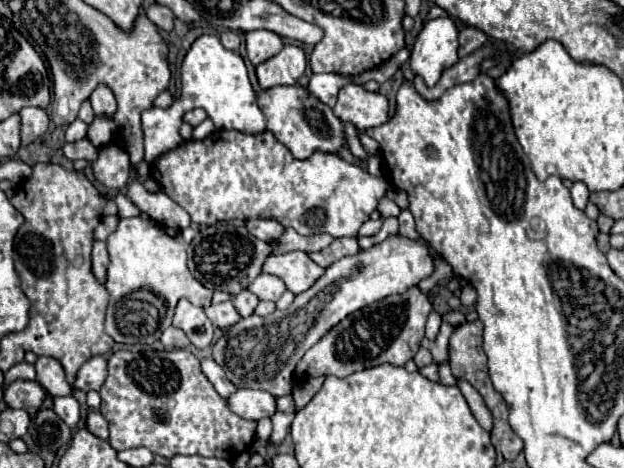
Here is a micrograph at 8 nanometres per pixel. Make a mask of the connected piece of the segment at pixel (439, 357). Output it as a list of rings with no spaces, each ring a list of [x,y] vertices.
[[[443,321],[443,325],[441,325],[439,335],[437,335],[437,339],[435,339],[435,341],[429,341],[429,339],[423,339],[421,341],[421,347],[431,351],[433,361],[435,361],[437,365],[445,363],[445,361],[447,361],[447,357],[449,357],[449,337],[451,337],[451,333],[453,333],[453,331],[455,331],[455,327],[453,327],[453,325],[449,325],[447,321]]]

